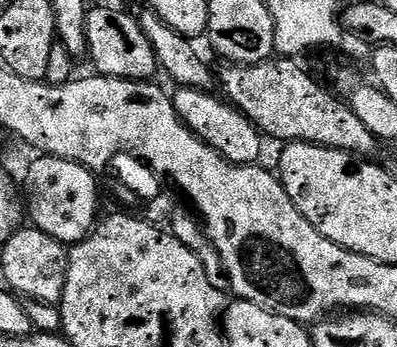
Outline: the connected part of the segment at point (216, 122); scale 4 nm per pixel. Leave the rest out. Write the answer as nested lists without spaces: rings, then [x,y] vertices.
[[[182,86],[172,91],[171,97],[175,104],[175,112],[183,120],[183,124],[199,140],[203,140],[219,156],[223,156],[228,162],[234,162],[236,166],[251,166],[262,161],[261,159],[261,142],[263,135],[258,130],[256,124],[238,110],[236,106],[230,104],[224,97],[207,90],[196,90]]]

